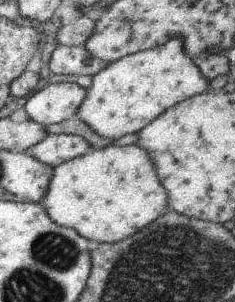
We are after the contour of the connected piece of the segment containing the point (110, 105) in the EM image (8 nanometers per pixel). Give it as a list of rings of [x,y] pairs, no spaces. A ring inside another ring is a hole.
[[[177,39],[125,55],[108,63],[92,78],[92,86],[87,88],[75,116],[99,136],[113,140],[137,133],[173,105],[211,89],[210,80],[183,54],[182,44]]]

